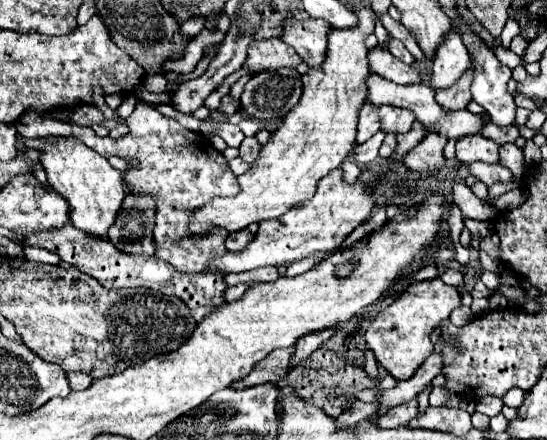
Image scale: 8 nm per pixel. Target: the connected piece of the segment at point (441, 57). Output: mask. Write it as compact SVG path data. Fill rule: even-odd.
M450 29L444 43L436 51L436 59L432 63L432 77L430 85L434 89L448 89L460 75L470 67L468 51L462 43L462 37Z

